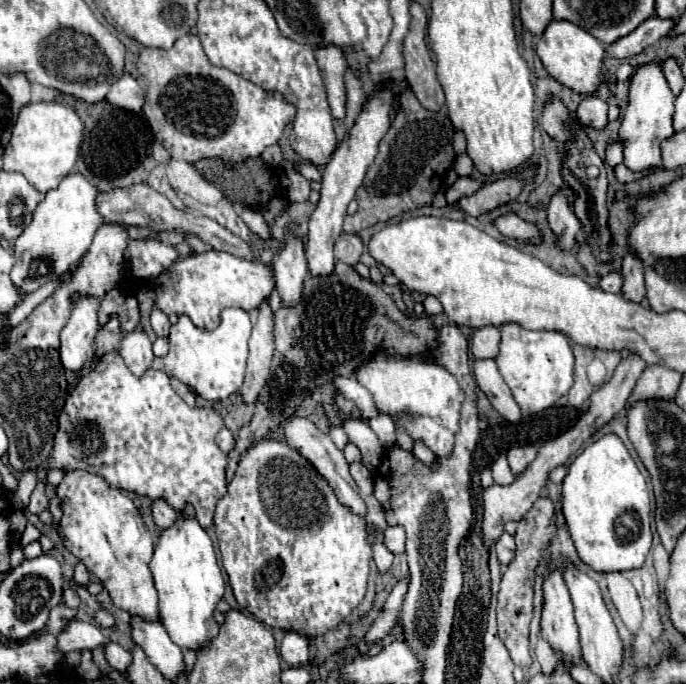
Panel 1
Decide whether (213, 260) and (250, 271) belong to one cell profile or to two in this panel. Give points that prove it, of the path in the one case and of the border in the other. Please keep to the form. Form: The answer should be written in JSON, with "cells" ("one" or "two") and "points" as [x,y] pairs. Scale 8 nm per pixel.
{"cells":"one","points":[[232,263]]}

